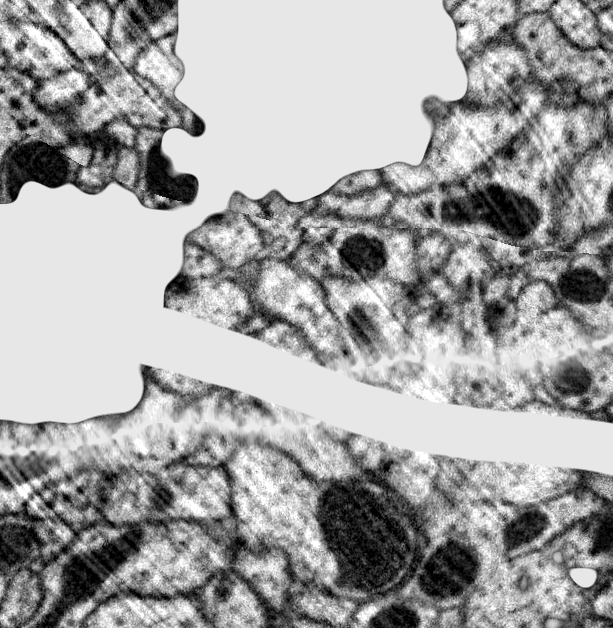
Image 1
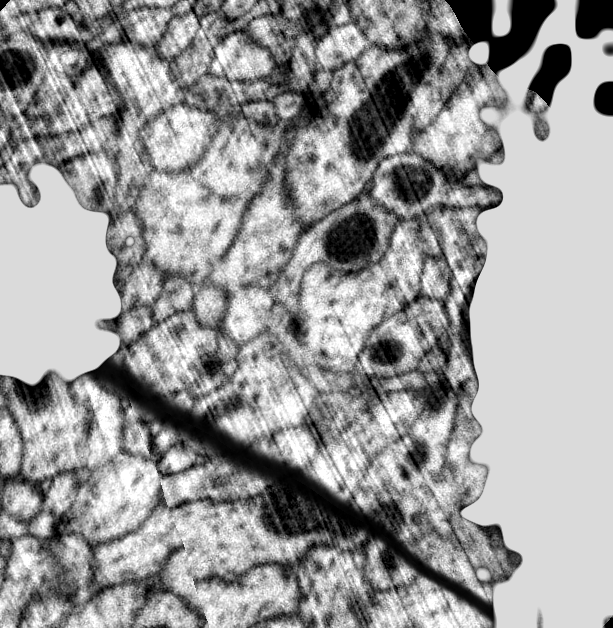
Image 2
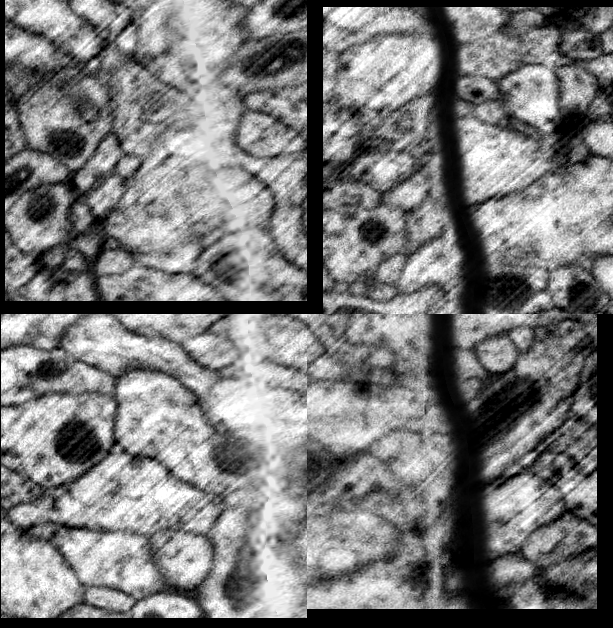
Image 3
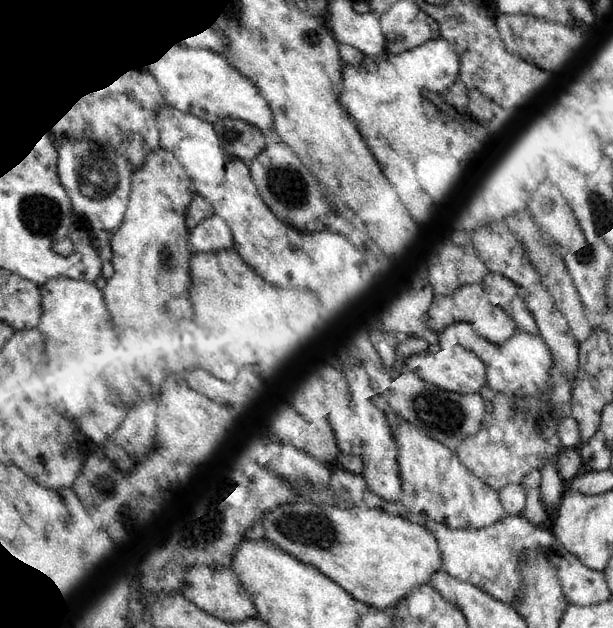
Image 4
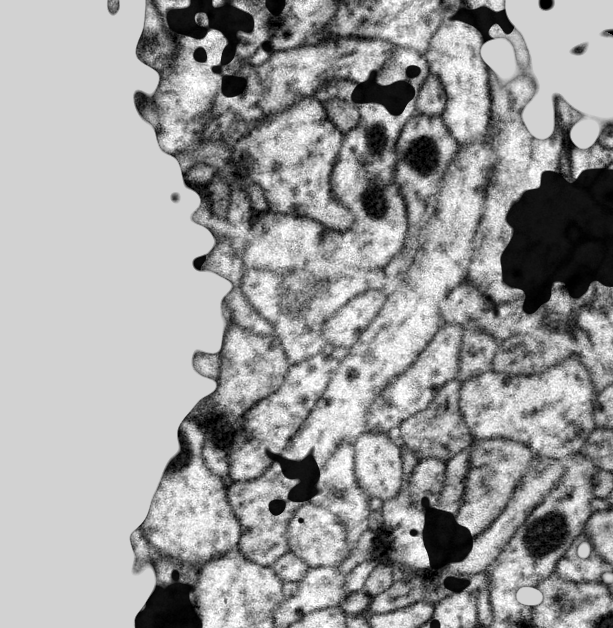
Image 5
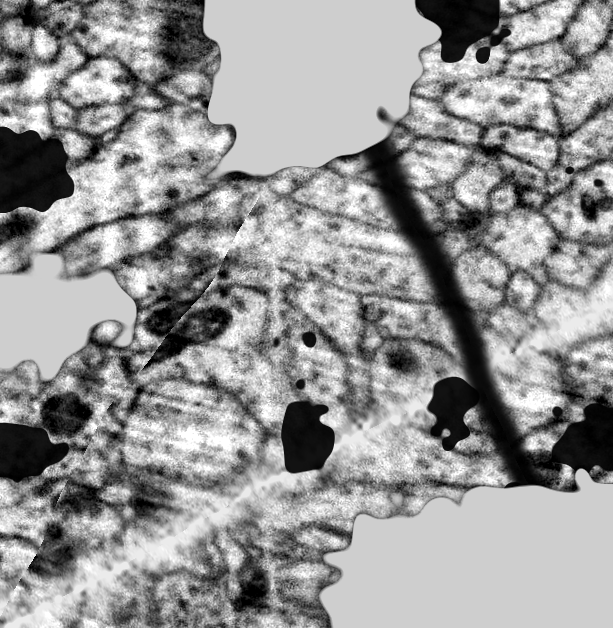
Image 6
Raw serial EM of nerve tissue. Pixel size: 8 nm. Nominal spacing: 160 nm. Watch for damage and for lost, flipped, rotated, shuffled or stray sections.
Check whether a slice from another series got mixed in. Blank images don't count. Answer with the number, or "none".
none

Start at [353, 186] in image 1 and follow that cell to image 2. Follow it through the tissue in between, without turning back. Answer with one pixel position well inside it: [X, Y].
[145, 284]

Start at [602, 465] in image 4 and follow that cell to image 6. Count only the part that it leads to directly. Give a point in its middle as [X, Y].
[540, 150]

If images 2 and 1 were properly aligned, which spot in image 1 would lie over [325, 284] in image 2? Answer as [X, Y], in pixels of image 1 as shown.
[538, 302]

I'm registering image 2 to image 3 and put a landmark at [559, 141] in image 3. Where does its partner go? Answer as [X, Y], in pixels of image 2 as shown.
[291, 84]

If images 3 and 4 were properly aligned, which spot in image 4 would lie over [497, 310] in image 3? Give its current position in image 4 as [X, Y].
[284, 214]

